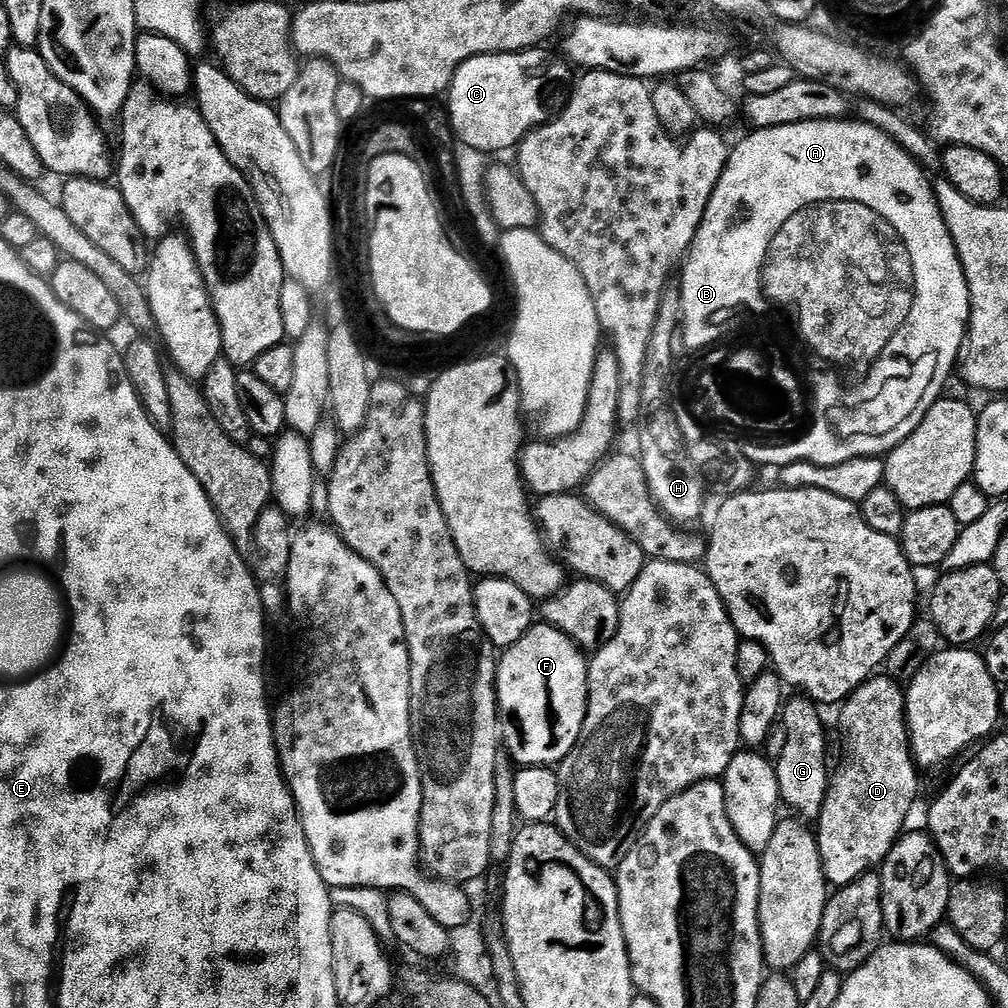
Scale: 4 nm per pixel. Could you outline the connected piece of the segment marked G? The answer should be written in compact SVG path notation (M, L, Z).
M796 694L796 697L783 705L780 716L780 722L784 724L786 732L782 754L775 763L781 801L801 817L819 817L830 783L828 736L819 711L821 712L821 709L813 698L806 694Z

